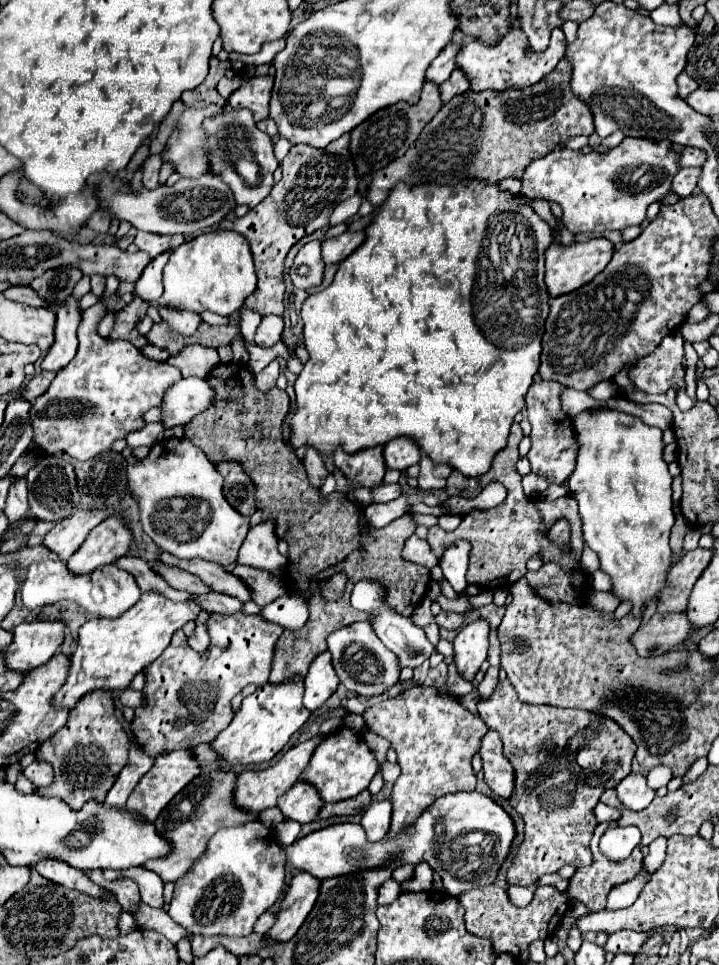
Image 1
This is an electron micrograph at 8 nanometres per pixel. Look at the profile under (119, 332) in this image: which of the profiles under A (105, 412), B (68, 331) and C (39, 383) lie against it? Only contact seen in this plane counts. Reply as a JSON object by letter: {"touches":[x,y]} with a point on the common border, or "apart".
{"A":{"touches":[126,341]},"B":"apart","C":"apart"}

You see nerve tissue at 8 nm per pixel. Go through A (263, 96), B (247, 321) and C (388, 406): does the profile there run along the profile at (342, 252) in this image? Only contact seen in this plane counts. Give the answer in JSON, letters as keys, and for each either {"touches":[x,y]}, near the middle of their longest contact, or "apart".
{"A":"apart","B":"apart","C":{"touches":[356,248]}}

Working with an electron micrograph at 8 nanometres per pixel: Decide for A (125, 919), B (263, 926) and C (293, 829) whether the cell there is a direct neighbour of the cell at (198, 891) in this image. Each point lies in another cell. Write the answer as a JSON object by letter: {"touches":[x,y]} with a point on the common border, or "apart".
{"A":"apart","B":{"touches":[257,919]},"C":{"touches":[276,838]}}

